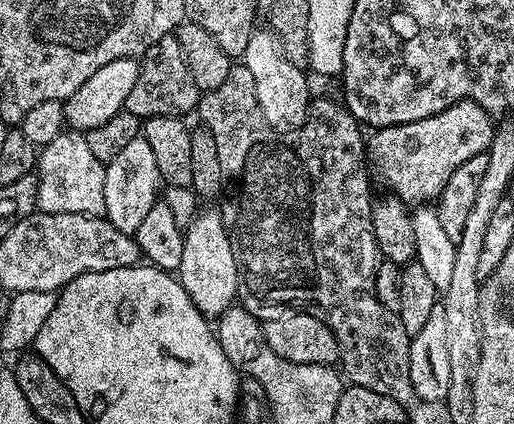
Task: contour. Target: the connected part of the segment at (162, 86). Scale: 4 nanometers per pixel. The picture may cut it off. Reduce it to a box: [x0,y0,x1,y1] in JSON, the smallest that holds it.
[124,34,201,121]

